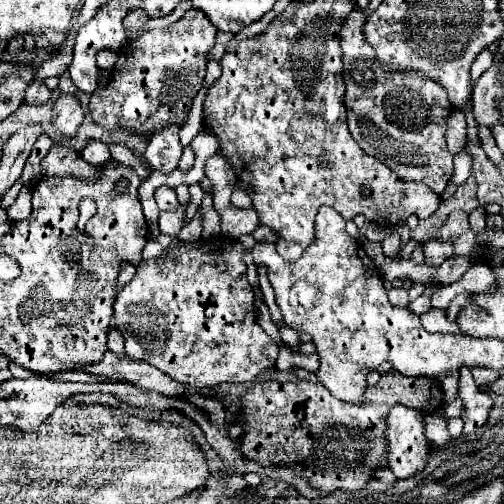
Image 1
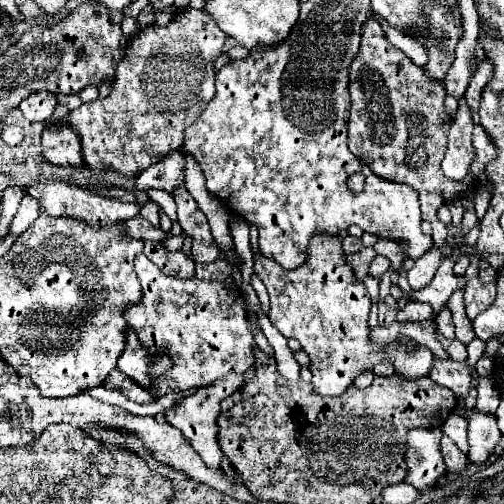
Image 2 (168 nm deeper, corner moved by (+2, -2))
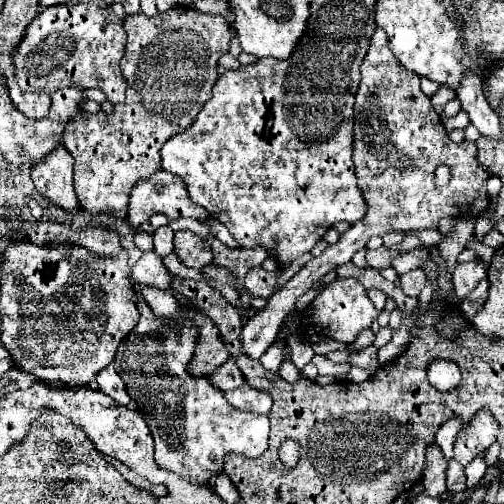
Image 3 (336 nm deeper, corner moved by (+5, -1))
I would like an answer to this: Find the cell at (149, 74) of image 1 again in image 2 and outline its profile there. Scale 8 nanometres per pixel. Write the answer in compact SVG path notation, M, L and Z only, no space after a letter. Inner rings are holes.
M180 9L174 19L160 27L150 25L136 33L124 51L122 61L116 67L116 79L112 91L102 101L82 103L70 113L70 125L78 131L82 141L82 157L92 169L112 167L124 175L134 175L144 167L164 157L168 151L182 147L184 129L198 119L208 101L214 97L214 61L222 53L226 35L216 27L212 17L200 9Z

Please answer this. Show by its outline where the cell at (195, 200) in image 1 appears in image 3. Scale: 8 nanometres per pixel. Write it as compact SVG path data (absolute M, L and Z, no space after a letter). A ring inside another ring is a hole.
M153 250L145 252L131 268L131 280L137 290L139 322L117 348L115 370L123 378L129 396L135 400L137 410L143 414L151 430L157 466L187 478L195 486L211 486L213 478L223 472L227 454L259 458L267 450L269 418L229 406L223 392L215 390L207 378L193 378L193 374L187 372L187 362L193 358L197 338L193 326L195 312L187 312L183 318L175 318L175 322L155 318L139 290L141 286L167 290L187 310L195 310L193 304L187 298L181 298L173 288L173 274L165 268L163 259Z

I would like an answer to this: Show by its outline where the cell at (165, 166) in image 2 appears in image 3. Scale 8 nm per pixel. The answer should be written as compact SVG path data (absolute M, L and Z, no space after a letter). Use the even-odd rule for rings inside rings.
M157 170L157 174L151 180L141 180L131 192L131 208L129 208L129 218L127 218L129 224L139 226L139 224L147 222L153 214L165 214L169 220L175 220L175 218L195 218L199 222L211 220L211 214L207 214L207 210L203 210L203 206L193 204L187 198L187 190L185 190L183 182L165 170Z

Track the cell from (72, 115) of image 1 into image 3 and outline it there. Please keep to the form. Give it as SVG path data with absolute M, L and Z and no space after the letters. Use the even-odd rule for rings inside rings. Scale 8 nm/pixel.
M63 146L47 154L45 162L37 164L31 174L39 194L51 206L63 208L67 212L79 210L77 196L73 190L73 158Z

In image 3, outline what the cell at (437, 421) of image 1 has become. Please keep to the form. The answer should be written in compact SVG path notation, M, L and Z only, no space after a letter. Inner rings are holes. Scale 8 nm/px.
M451 460L449 468L447 468L447 490L449 492L465 490L465 472L457 460Z

